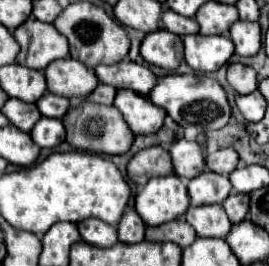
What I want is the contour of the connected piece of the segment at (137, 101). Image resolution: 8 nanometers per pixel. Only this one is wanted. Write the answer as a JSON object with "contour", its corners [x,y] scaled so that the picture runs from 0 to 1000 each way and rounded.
{"contour":[[[483,335],[439,342],[424,402],[439,402],[439,417],[498,500],[580,500],[625,432],[617,417],[602,417],[602,402],[558,387],[550,365],[513,357]]]}

